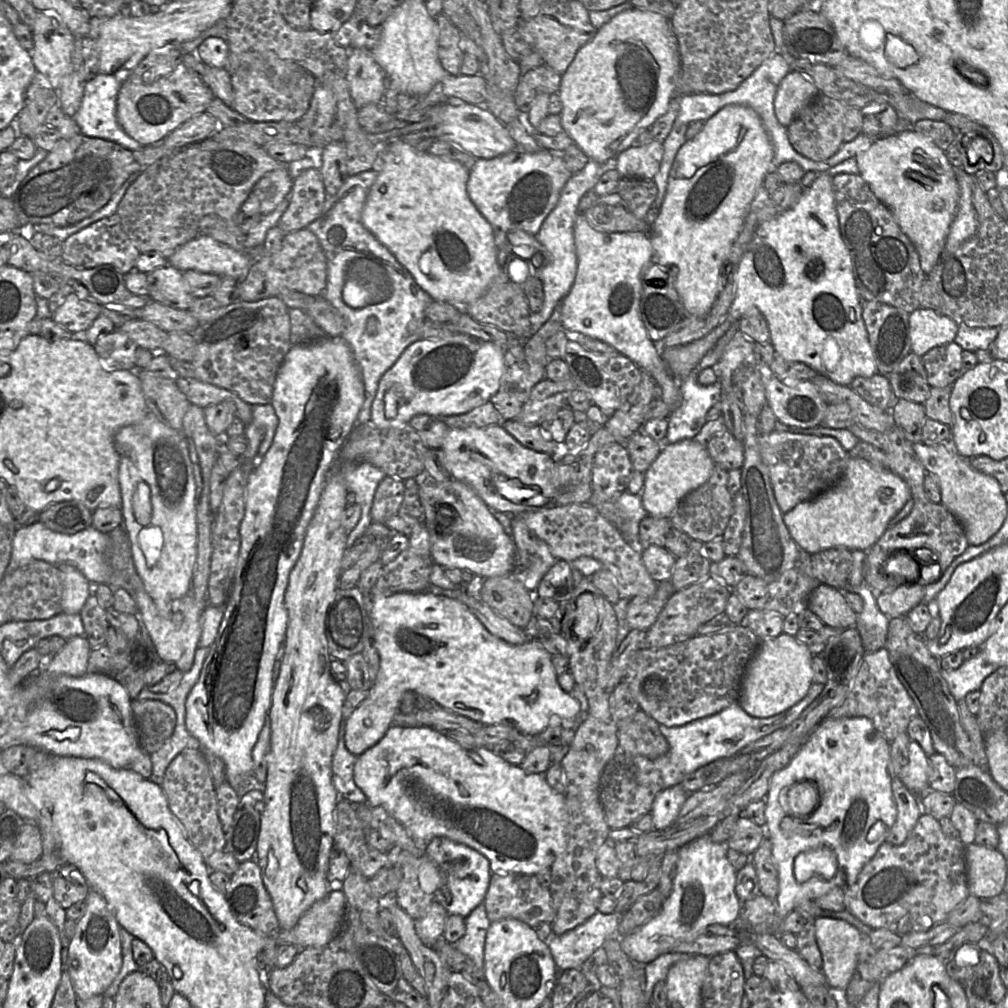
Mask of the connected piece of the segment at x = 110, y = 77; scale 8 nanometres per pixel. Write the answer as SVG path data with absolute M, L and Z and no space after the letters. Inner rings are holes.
M99 72L93 79L86 81L84 94L78 112L74 119L80 128L80 134L88 137L102 138L115 142L122 147L135 151L143 147L138 141L130 137L117 121L117 96L123 81L113 74Z

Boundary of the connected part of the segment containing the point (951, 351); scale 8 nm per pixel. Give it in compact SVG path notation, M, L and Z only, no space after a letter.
M954 341L934 347L922 356L927 381L932 388L951 386L964 373L963 349Z

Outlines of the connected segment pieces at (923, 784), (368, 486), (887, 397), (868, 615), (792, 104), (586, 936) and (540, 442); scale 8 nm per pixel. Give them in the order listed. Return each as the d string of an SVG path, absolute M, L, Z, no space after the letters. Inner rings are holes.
M911 740L908 750L909 761L901 771L900 780L916 796L923 796L930 790L932 766L919 743Z
M362 461L352 464L343 464L342 474L348 490L347 505L357 503L361 507L361 516L354 529L348 534L346 547L350 547L354 542L370 527L372 524L371 507L374 495L380 482L386 477L386 474L369 462Z
M876 374L872 377L856 377L849 386L865 401L892 414L898 398L891 387L888 376Z
M852 551L852 571L848 585L842 592L850 591L859 594L863 599L863 609L857 613L856 627L860 632L865 652L875 652L885 645L890 618L880 611L877 596L880 592L871 589L864 582L864 558L866 551Z
M789 72L779 83L774 99L778 121L787 127L796 114L819 93L818 88L801 72Z
M597 911L583 924L555 936L547 944L559 971L580 969L582 964L610 938L620 938L618 927L623 919L619 913Z
M517 419L503 420L501 425L523 446L538 452L558 454L561 450L557 444L539 425L526 425Z

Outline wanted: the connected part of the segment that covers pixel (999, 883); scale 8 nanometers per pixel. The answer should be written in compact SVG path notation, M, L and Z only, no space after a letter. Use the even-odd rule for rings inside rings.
M973 842L965 848L965 859L970 894L983 899L1004 892L1007 863L1001 852Z

